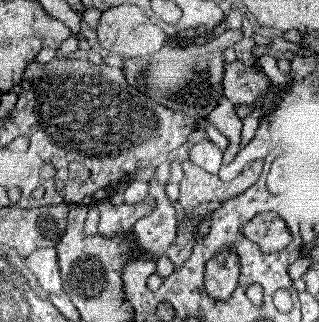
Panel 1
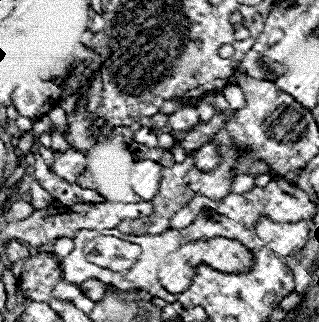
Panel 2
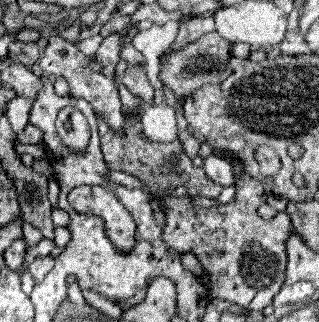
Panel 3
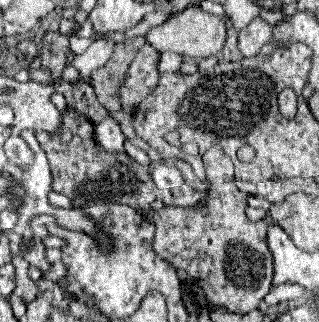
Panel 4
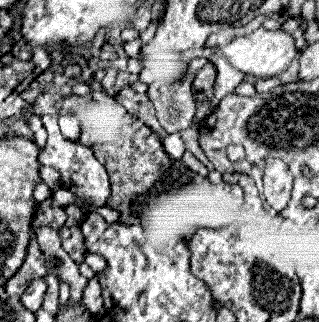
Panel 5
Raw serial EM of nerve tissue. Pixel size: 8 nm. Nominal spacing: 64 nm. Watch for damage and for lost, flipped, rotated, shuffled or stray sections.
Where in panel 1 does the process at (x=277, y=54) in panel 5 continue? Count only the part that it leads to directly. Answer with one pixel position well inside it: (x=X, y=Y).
(x=125, y=31)

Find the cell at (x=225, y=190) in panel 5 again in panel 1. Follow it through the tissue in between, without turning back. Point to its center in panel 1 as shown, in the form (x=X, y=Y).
(x=135, y=193)

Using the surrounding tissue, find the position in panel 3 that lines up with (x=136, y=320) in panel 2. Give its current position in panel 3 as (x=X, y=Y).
(x=26, y=188)

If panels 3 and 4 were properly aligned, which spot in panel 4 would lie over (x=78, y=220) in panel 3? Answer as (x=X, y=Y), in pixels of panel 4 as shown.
(x=62, y=241)

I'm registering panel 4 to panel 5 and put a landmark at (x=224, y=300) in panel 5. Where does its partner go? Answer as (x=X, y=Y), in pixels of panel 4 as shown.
(x=194, y=276)

